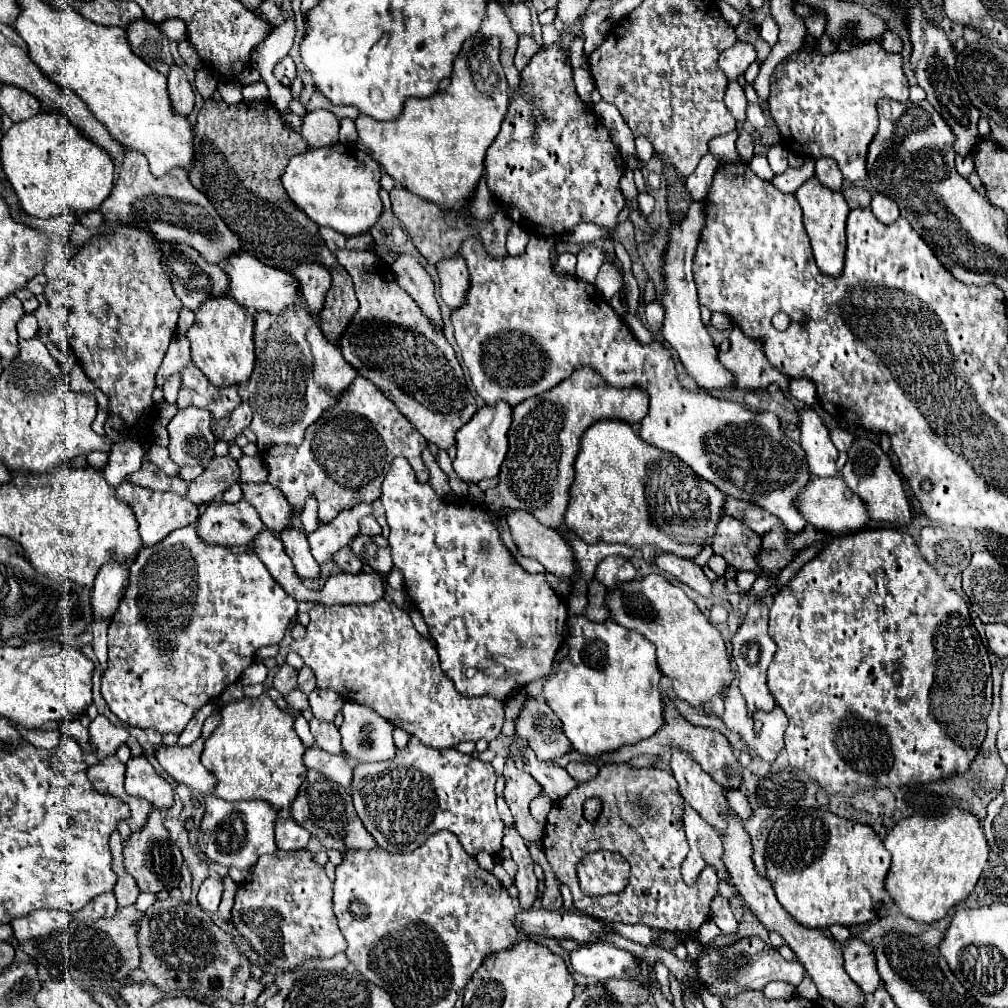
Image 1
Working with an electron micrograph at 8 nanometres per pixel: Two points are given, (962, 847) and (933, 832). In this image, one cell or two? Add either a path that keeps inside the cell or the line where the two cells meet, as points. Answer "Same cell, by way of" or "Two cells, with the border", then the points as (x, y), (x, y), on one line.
Same cell, by way of (942, 829)

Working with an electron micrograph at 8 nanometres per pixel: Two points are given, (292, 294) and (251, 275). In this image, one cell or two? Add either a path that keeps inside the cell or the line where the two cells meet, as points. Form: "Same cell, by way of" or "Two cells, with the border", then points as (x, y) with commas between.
Same cell, by way of (268, 288)

